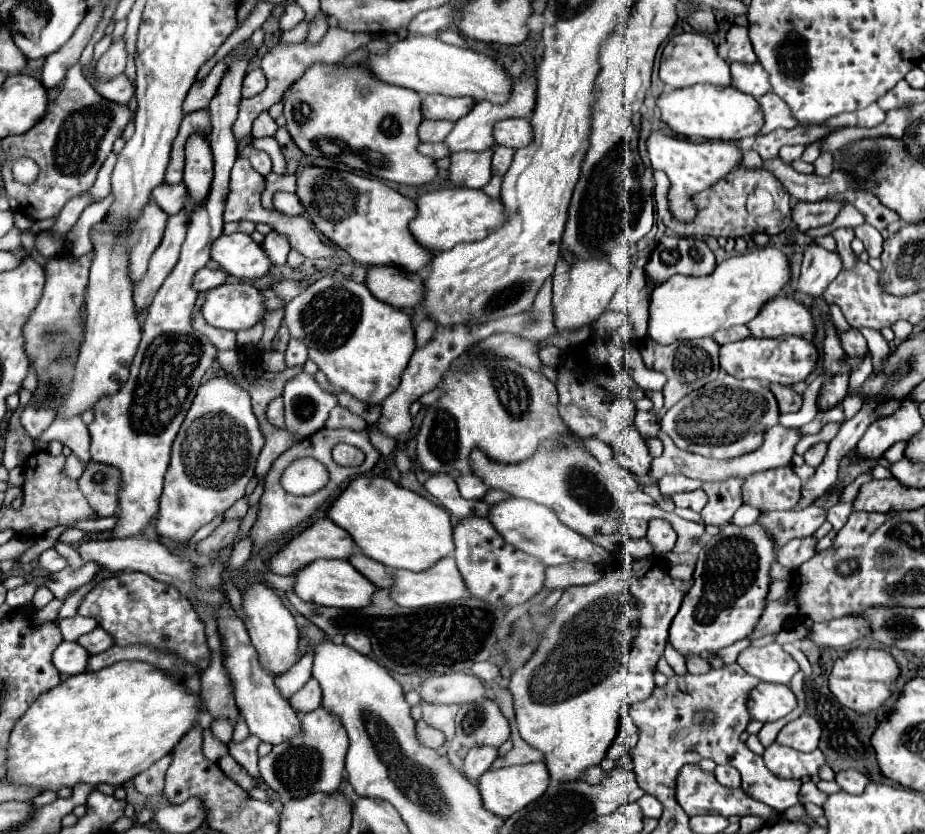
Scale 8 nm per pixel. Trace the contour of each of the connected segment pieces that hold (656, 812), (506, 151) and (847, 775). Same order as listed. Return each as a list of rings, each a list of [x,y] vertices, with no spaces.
[[[644,794],[640,800],[638,800],[640,808],[642,808],[642,814],[646,818],[660,818],[662,814],[662,806],[660,806],[660,800],[658,798],[652,798],[650,794]]]
[[[494,146],[494,158],[492,158],[492,174],[494,176],[504,176],[506,170],[510,168],[514,160],[514,150],[506,146]]]
[[[844,770],[844,772],[836,774],[836,782],[848,794],[862,794],[864,788],[868,786],[870,778],[866,774],[862,774],[862,772],[856,772],[856,770]]]

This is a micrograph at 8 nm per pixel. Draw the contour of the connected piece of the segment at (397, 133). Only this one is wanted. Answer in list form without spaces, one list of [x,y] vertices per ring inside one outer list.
[[[314,64],[284,94],[284,116],[292,140],[304,154],[324,156],[342,162],[354,170],[362,170],[372,176],[378,176],[380,180],[422,186],[422,184],[430,184],[438,176],[438,166],[434,158],[428,158],[418,152],[420,146],[418,126],[422,120],[420,102],[422,96],[416,94],[414,90],[378,82],[366,68],[358,64],[342,66],[342,68],[334,64],[330,66]]]

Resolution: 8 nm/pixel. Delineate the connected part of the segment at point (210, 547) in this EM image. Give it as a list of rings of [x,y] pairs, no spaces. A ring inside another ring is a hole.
[[[240,518],[224,520],[208,538],[198,542],[196,550],[200,554],[210,554],[210,552],[216,552],[216,550],[220,550],[224,546],[230,546],[236,540],[236,536],[240,534],[240,524],[242,524]]]

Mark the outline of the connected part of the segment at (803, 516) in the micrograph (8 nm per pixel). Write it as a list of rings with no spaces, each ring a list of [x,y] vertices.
[[[808,506],[804,510],[790,512],[768,512],[760,516],[762,526],[772,534],[776,546],[780,548],[784,542],[792,538],[812,536],[826,520],[826,510],[818,506]]]

